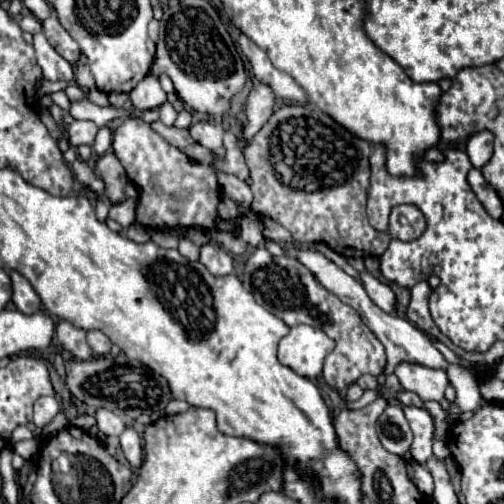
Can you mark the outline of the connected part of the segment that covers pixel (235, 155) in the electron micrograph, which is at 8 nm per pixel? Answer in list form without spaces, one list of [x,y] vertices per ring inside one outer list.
[[[223,139],[223,143],[225,143],[225,149],[227,149],[227,157],[225,157],[225,161],[215,159],[215,167],[217,169],[223,169],[225,173],[237,175],[241,181],[249,181],[249,169],[245,165],[243,151],[241,151],[243,147],[237,149],[235,141],[231,141],[231,139]]]

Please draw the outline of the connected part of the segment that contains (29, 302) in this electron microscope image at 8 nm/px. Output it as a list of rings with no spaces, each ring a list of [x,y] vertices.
[[[17,271],[11,273],[11,281],[13,281],[15,307],[21,309],[21,313],[37,313],[41,309],[41,299],[39,299],[37,291],[31,287],[31,283]]]

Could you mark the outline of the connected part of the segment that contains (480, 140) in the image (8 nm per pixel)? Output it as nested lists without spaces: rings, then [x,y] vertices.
[[[479,131],[475,133],[467,143],[467,155],[471,163],[481,169],[493,155],[493,133],[491,131]]]

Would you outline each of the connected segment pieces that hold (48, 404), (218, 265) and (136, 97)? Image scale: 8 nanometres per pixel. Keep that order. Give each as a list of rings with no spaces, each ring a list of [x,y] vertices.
[[[39,397],[35,401],[35,411],[33,411],[33,425],[43,427],[47,425],[55,415],[59,413],[59,401],[55,397]]]
[[[209,241],[201,247],[201,259],[199,259],[213,277],[223,277],[223,275],[231,275],[233,273],[233,259],[231,255],[219,247],[217,243]]]
[[[147,75],[143,81],[135,85],[135,89],[129,93],[129,99],[135,109],[147,111],[147,109],[157,109],[167,101],[167,93],[163,91],[161,83],[157,77]]]

